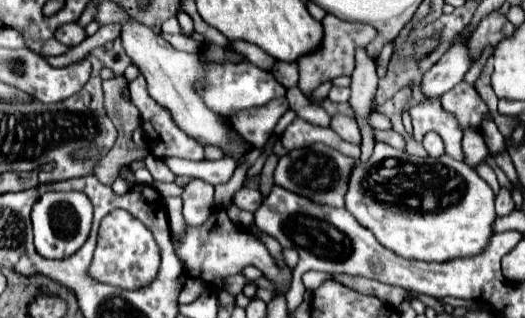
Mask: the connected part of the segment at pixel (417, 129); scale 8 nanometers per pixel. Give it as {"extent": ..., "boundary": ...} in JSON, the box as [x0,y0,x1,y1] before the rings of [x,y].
{"extent":[409,98,464,162],"boundary":[[[440,98],[423,100],[409,107],[409,115],[413,119],[413,137],[417,141],[421,141],[427,131],[435,131],[445,143],[445,153],[455,161],[464,162],[461,147],[463,129],[459,127],[459,123],[455,123],[455,115],[447,115],[447,111],[443,111]]]}

